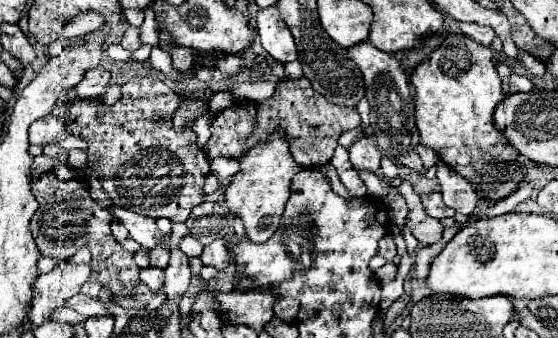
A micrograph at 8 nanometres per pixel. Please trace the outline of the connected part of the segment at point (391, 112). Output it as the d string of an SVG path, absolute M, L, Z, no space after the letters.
M370 41L350 47L348 55L364 73L366 99L370 103L370 127L374 131L378 149L382 151L384 157L396 161L398 165L408 167L410 171L420 171L422 169L422 159L418 155L420 135L416 129L414 99L410 95L410 83L408 83L406 71L394 59L394 55L378 51L376 47L370 45Z

